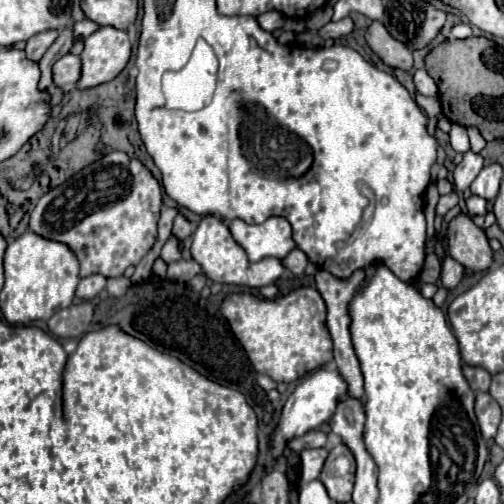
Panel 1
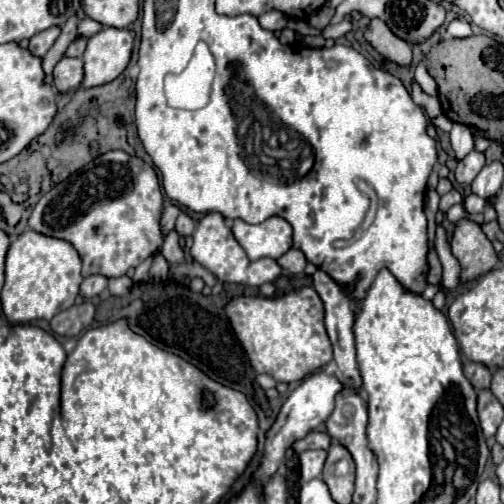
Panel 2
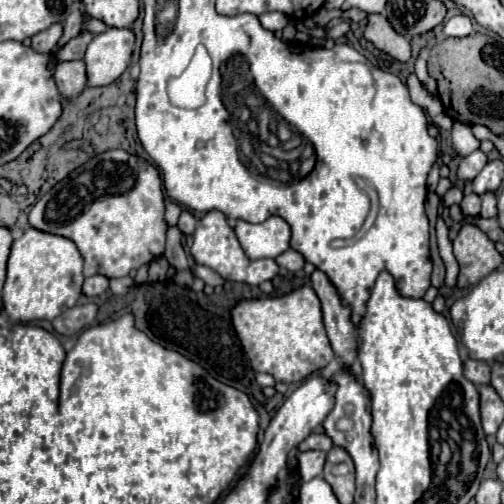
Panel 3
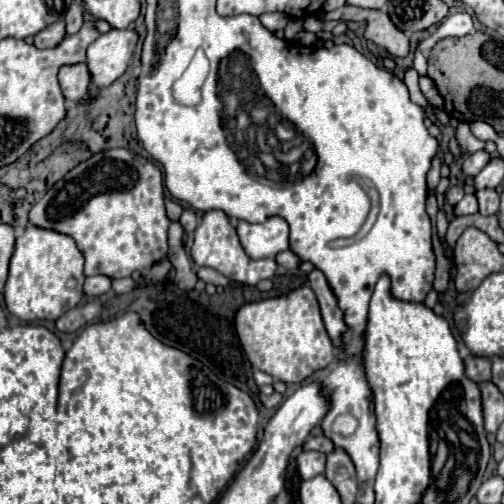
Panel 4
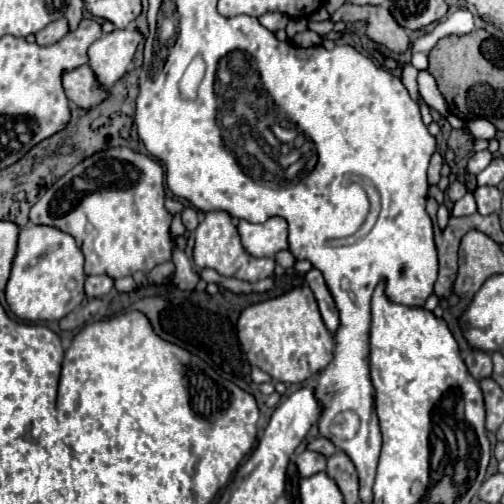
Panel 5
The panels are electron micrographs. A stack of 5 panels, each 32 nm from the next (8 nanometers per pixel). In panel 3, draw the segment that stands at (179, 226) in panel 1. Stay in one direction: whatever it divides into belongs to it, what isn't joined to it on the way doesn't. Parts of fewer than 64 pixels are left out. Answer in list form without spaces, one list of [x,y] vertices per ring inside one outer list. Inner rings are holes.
[[[184,210],[184,212],[180,214],[180,218],[178,218],[178,226],[180,226],[180,230],[182,230],[184,234],[192,234],[192,232],[196,230],[196,218],[192,216],[192,212]]]

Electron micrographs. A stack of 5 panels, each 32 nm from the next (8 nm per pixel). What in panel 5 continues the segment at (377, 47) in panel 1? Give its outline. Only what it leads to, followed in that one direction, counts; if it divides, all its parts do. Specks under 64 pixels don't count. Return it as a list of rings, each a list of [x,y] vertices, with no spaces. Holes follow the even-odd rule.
[[[368,6],[368,12],[368,38],[394,52],[406,52],[410,46],[408,34],[404,28],[400,28],[400,24],[396,24],[396,20],[392,20],[388,8]]]

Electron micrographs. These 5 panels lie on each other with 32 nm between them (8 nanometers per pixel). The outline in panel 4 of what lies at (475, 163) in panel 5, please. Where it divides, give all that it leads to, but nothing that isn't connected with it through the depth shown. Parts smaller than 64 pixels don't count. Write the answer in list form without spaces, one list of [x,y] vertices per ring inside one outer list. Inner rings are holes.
[[[480,150],[480,152],[474,152],[472,156],[466,158],[462,170],[466,176],[476,176],[488,162],[490,162],[490,154],[486,150]]]

